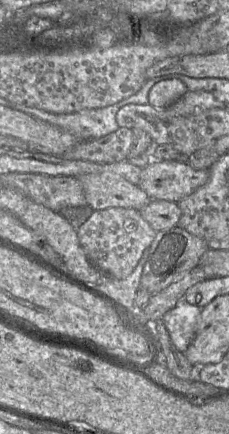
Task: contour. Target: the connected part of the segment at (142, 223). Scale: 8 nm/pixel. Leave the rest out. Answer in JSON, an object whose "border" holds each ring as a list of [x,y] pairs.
{"border":[[[111,207],[94,210],[89,219],[78,228],[78,238],[90,261],[106,276],[116,279],[128,277],[136,268],[144,251],[149,248],[157,232],[141,216],[140,210],[133,208]]]}

